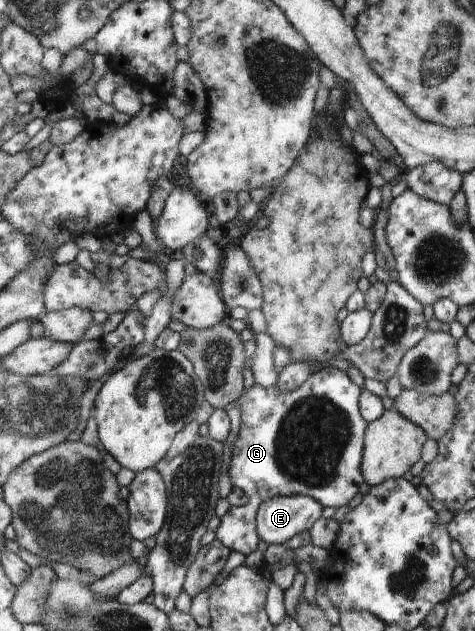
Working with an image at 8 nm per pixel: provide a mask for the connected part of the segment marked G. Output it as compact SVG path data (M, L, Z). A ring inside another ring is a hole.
M334 366L319 369L309 375L296 391L286 393L277 386L264 389L254 384L237 400L241 409L241 431L231 452L231 468L228 476L234 487L240 487L248 495L248 503L242 507L230 507L220 518L216 539L222 541L230 551L247 556L257 550L260 538L256 527L257 509L270 498L290 495L306 495L319 501L325 508L348 505L362 485L360 459L366 423L360 415L360 386L354 384L347 373Z

